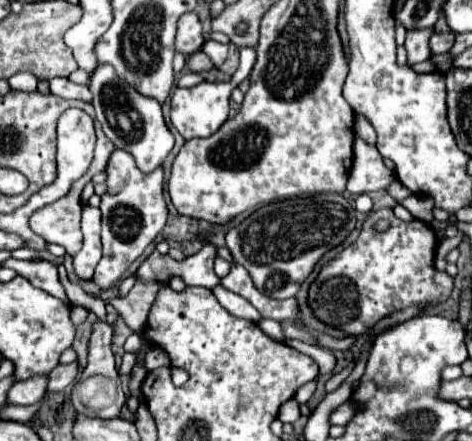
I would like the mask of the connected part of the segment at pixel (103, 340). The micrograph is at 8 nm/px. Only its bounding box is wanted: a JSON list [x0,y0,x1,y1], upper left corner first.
[72,322,126,420]

